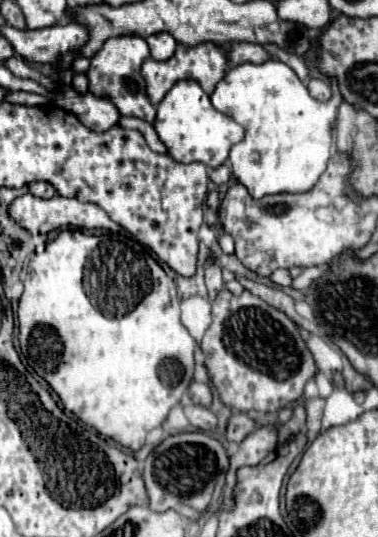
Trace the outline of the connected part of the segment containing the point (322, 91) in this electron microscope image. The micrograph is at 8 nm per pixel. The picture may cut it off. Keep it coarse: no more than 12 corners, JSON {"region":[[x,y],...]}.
{"region":[[309,80],[309,94],[321,102],[331,98],[331,88],[323,80]]}

